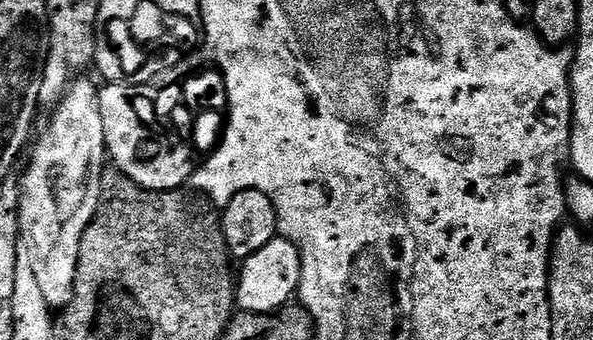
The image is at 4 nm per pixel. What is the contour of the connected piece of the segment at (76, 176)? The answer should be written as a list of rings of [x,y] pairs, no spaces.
[[[84,79],[73,80],[72,84],[64,90],[62,96],[57,100],[54,108],[51,110],[52,118],[48,121],[48,126],[39,133],[31,146],[32,158],[28,161],[28,170],[24,177],[19,178],[20,183],[20,244],[23,252],[26,254],[30,267],[34,267],[34,279],[38,279],[38,288],[42,291],[42,299],[56,311],[63,310],[65,305],[72,301],[72,288],[76,282],[76,268],[78,267],[78,255],[80,254],[80,240],[86,231],[86,227],[94,219],[96,209],[100,205],[100,183],[106,172],[106,150],[104,147],[104,132],[102,131],[102,115],[100,114],[100,94],[98,85],[92,81],[80,81]]]

